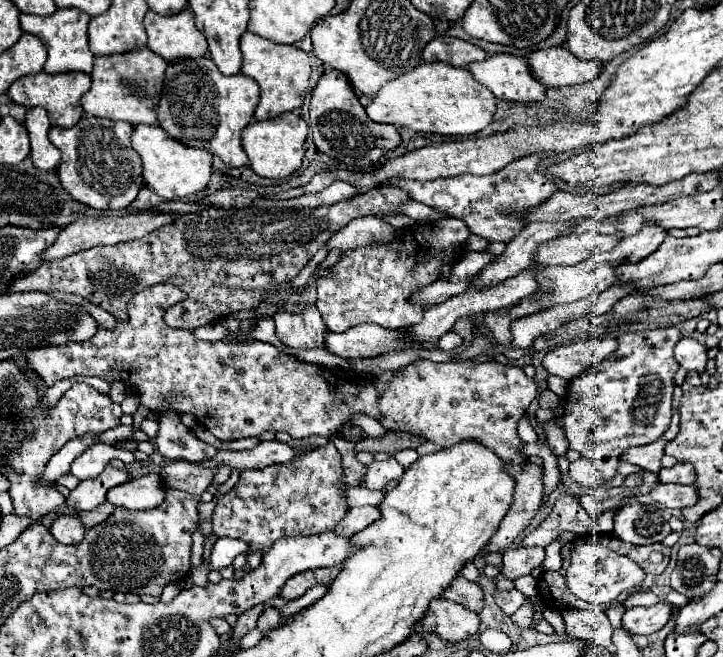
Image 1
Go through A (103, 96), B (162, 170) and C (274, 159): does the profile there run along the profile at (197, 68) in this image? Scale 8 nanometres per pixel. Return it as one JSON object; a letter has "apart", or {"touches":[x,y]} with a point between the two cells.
{"A":{"touches":[160,94]},"B":{"touches":[182,142]},"C":{"touches":[242,144]}}

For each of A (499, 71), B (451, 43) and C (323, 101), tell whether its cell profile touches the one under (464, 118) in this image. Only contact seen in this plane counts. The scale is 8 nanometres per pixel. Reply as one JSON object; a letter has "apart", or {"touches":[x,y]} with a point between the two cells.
{"A":{"touches":[481,84]},"B":{"touches":[446,63]},"C":{"touches":[379,122]}}

